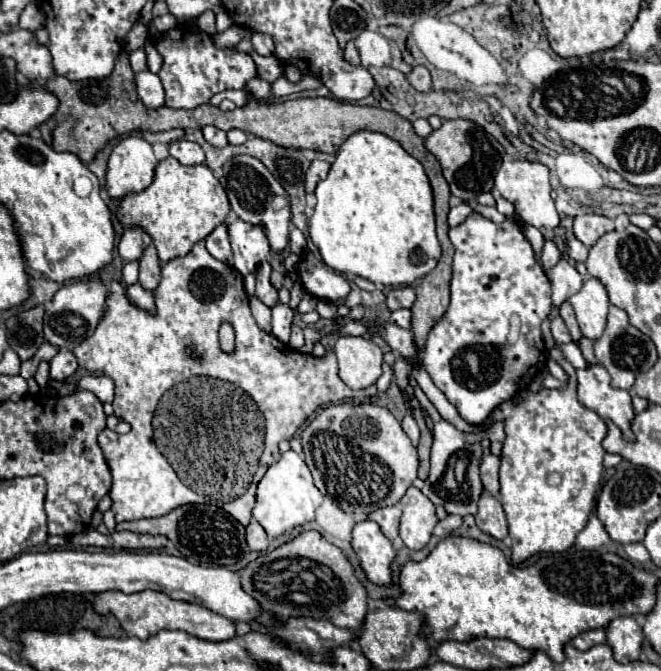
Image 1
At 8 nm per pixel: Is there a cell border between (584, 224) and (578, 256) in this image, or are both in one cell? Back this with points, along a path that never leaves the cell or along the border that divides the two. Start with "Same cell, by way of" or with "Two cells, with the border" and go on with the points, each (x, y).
Two cells, with the border (573, 236), (577, 237), (589, 249)

